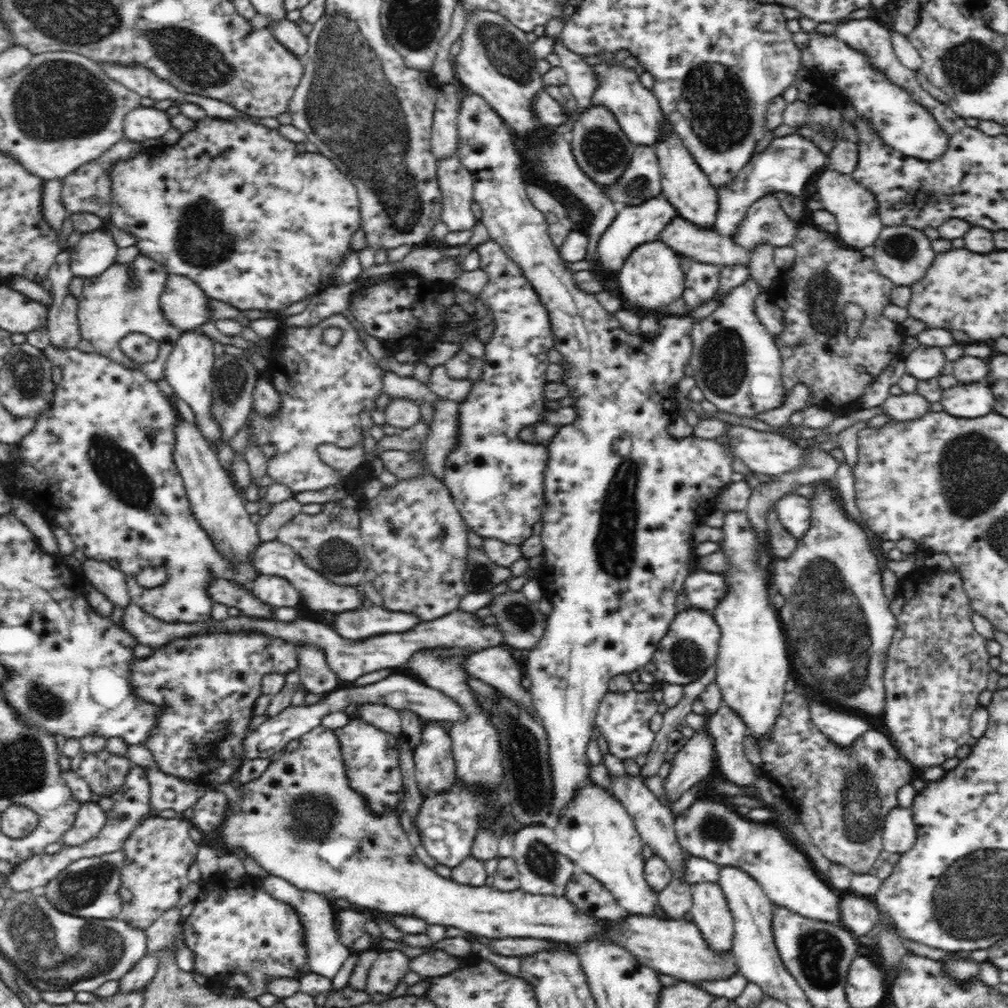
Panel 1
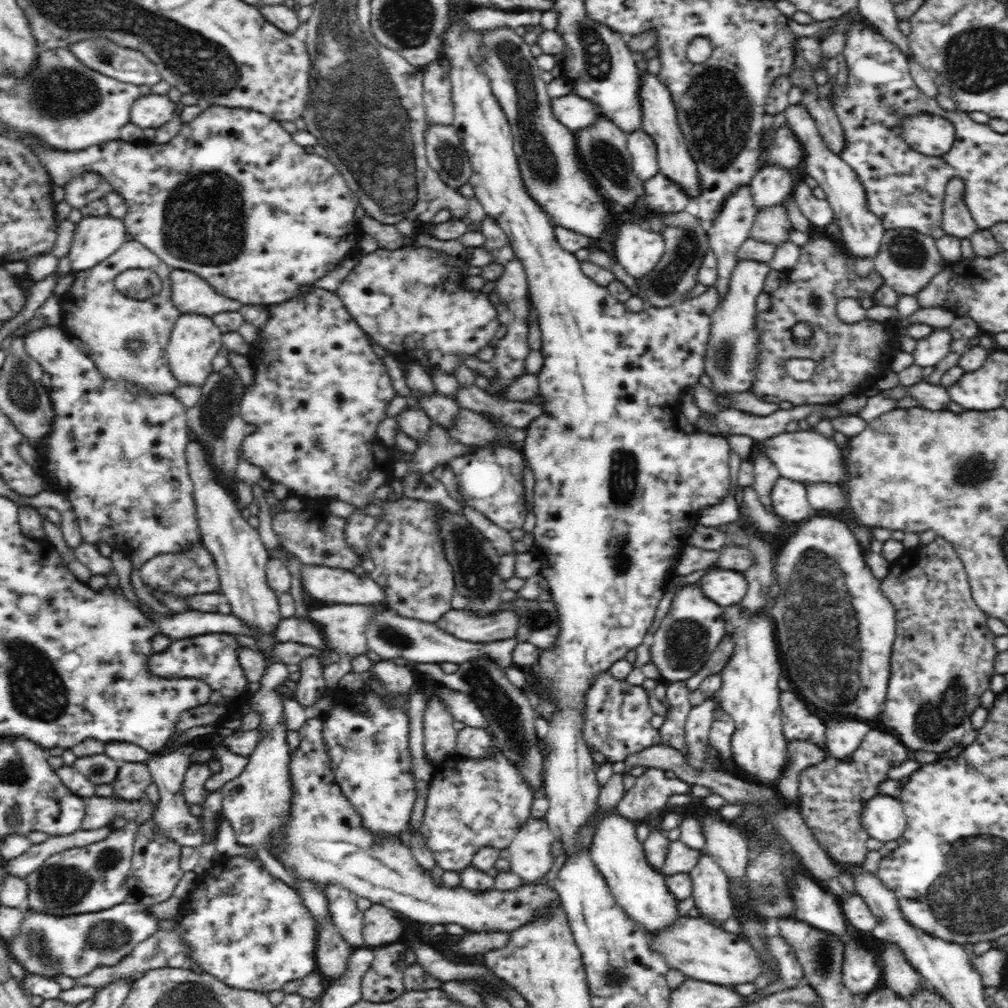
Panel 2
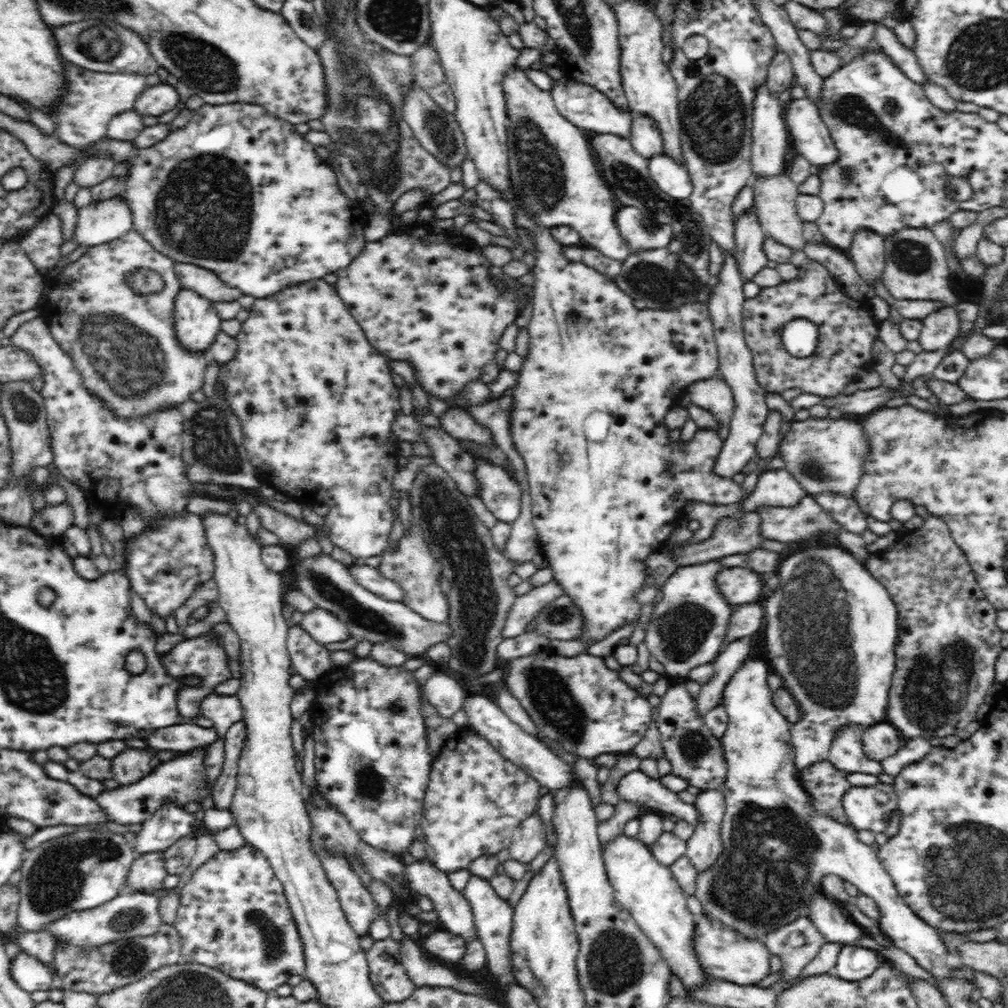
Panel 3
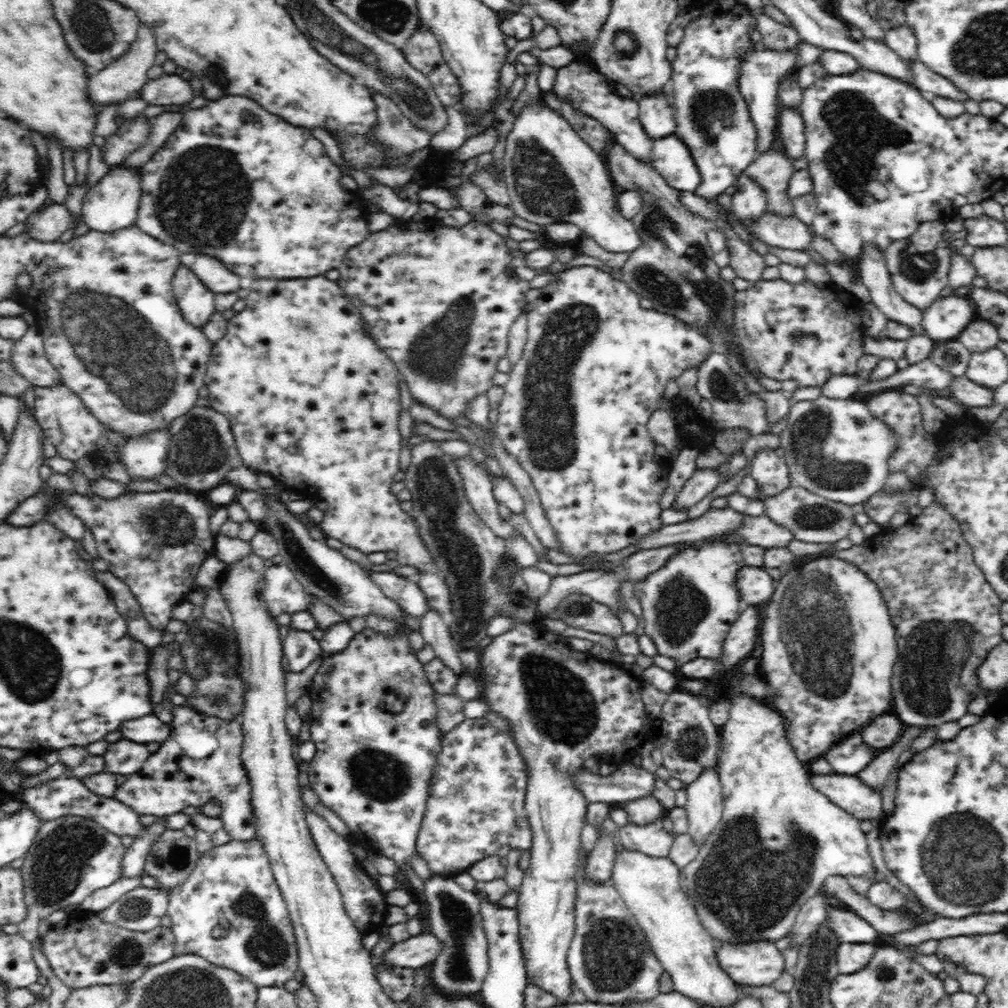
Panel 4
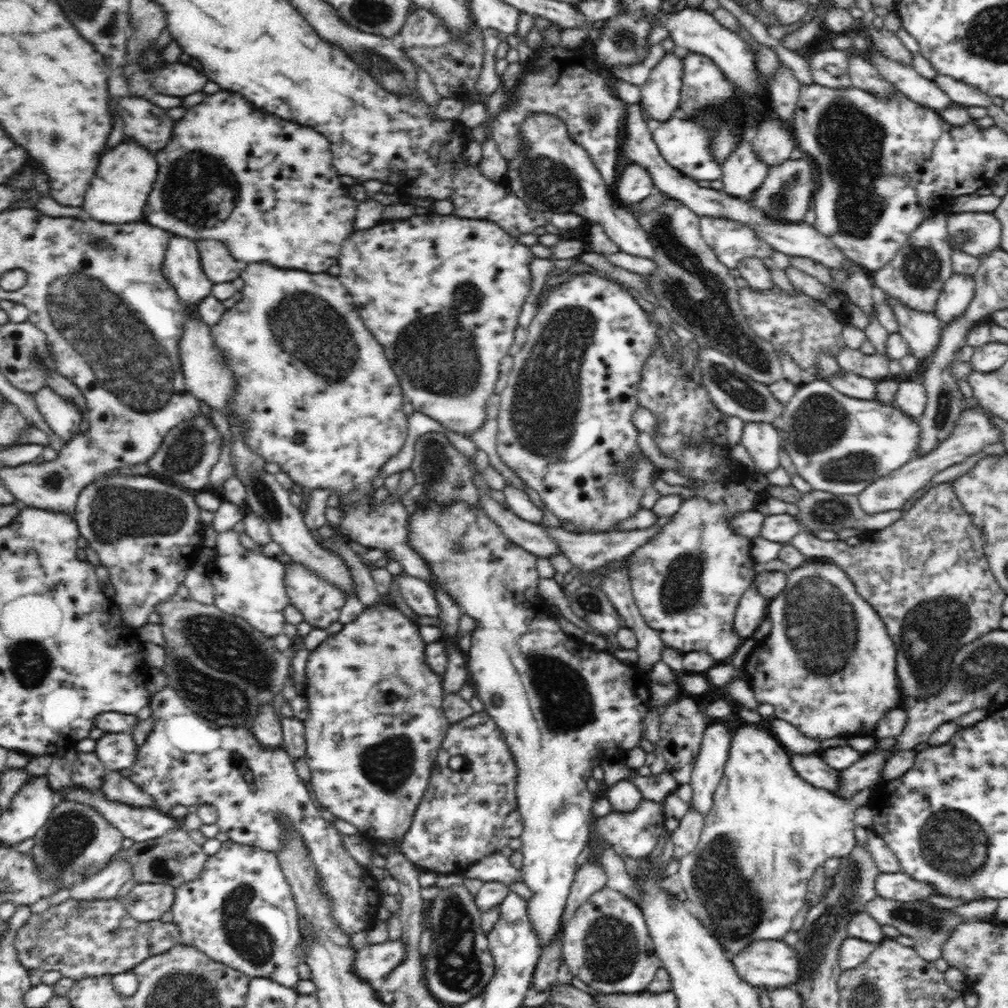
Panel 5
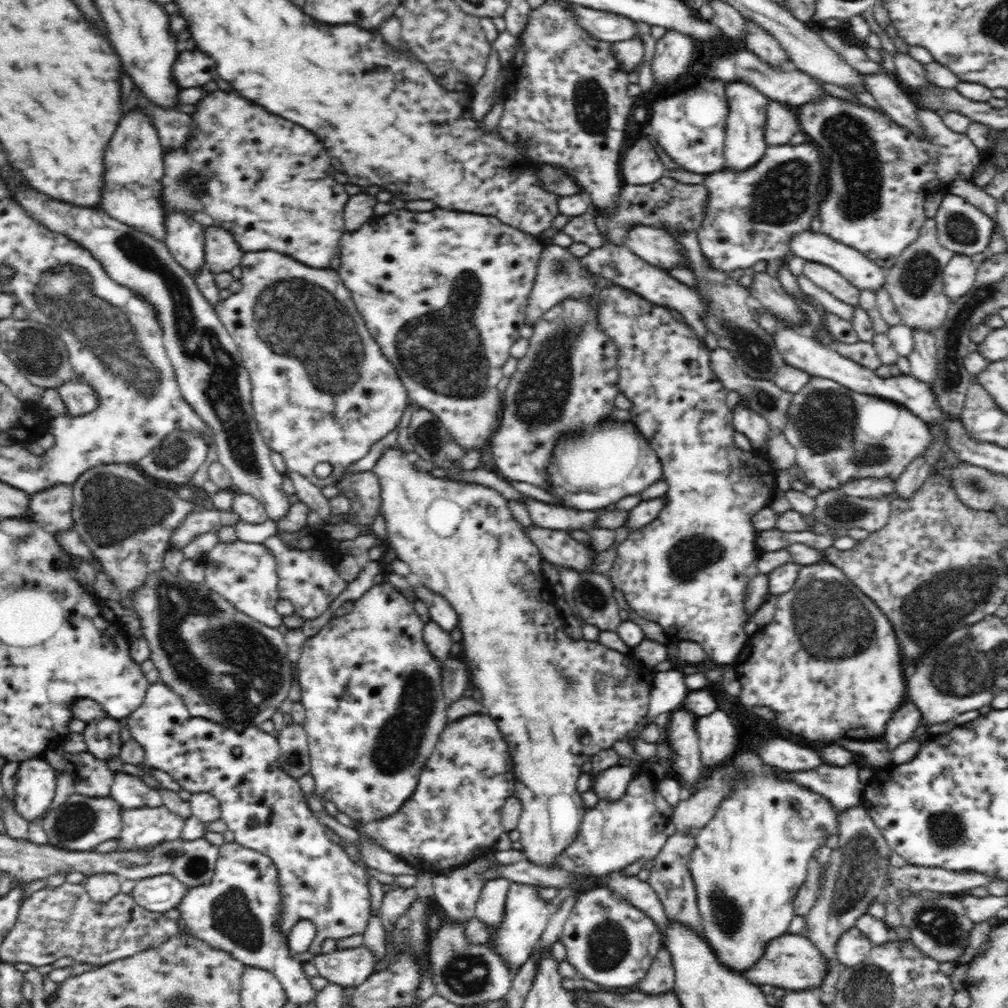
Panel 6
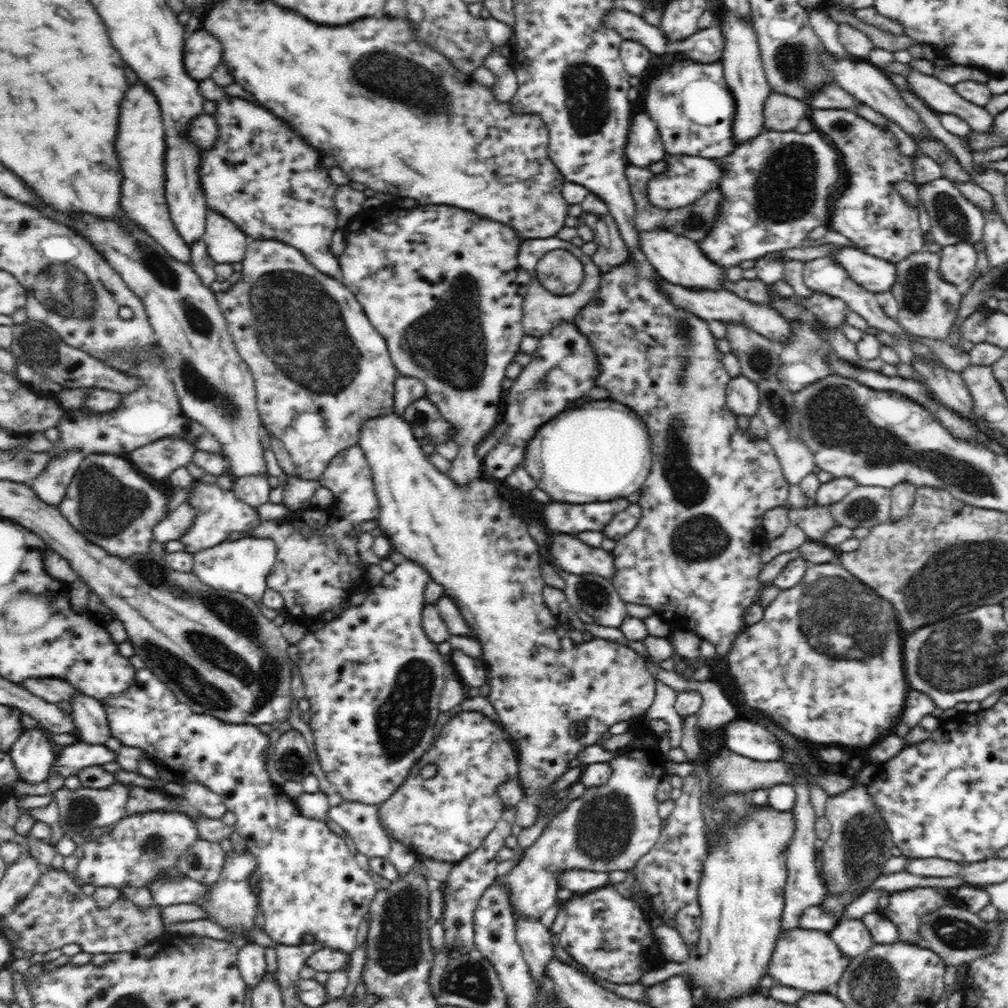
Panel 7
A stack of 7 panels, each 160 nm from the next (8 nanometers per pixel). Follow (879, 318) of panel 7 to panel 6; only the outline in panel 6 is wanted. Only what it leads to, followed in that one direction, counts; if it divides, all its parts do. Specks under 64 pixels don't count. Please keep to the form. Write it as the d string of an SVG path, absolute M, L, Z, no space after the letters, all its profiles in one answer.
M807 261L804 266L804 275L814 282L815 286L830 292L837 300L850 304L854 308L860 308L861 290L854 287L836 270L818 262Z

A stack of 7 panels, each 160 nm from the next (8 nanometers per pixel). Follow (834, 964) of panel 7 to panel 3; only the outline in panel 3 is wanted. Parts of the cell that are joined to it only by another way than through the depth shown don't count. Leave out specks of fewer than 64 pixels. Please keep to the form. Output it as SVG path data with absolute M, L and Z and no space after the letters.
M704 914L696 917L693 942L699 965L710 978L748 986L762 984L762 980L770 975L771 954L762 940L748 938L716 919L708 919Z

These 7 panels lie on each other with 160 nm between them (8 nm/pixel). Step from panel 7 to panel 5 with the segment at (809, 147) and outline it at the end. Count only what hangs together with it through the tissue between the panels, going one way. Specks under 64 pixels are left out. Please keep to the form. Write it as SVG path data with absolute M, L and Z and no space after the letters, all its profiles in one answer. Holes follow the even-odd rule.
M808 157L801 159L790 159L780 164L774 164L768 168L768 176L762 186L758 186L756 192L746 196L744 201L758 209L762 209L766 215L780 219L787 223L804 221L804 215L812 209L814 191L818 187L816 167L814 162ZM699 217L702 239L719 262L728 269L738 268L746 258L770 258L774 249L758 238L751 226L727 218Z

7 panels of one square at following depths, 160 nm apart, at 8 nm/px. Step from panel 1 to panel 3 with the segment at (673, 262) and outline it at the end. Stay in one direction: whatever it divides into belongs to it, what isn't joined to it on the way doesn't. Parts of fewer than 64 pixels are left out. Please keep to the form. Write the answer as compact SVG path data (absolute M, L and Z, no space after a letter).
M621 206L615 217L618 231L631 254L666 247L672 241L670 225L658 227L656 232L644 228L641 212L633 206Z

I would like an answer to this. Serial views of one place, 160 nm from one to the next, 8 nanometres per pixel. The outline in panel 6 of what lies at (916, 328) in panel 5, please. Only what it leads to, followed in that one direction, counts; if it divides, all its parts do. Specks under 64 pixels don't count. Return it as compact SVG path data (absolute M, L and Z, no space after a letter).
M913 329L914 346L907 356L910 375L921 382L936 384L938 380L938 355L935 335L924 329Z

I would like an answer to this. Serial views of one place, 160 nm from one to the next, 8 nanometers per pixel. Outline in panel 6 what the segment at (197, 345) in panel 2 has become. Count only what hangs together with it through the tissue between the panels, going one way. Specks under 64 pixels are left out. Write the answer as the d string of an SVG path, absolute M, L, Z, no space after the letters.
M174 212L174 214L168 214L165 220L166 238L165 244L168 247L168 251L172 254L172 257L176 260L178 265L182 266L196 278L200 269L205 267L205 230L199 222L195 221L195 218L191 217L191 214L180 214Z

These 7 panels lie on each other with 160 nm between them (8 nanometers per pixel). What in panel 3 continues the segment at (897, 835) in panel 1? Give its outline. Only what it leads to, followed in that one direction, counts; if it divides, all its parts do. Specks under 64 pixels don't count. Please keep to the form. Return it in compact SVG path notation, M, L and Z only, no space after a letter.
M856 786L842 798L843 810L849 822L859 830L884 832L890 816L898 809L894 786Z

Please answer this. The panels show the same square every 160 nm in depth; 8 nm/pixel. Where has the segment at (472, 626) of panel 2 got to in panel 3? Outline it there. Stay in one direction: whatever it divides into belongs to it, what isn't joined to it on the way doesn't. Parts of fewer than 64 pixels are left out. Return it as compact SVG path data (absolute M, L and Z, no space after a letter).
M552 580L542 586L534 587L522 596L517 596L503 626L504 638L520 636L526 631L528 623L532 622L547 604L562 595L564 595L563 588Z

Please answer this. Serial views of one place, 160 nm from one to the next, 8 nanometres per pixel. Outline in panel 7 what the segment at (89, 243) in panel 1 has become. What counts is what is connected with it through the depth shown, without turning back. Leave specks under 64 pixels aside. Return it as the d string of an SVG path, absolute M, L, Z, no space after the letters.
M138 82L126 92L120 110L116 156L120 162L120 172L124 174L120 197L122 212L126 212L136 226L156 240L172 259L191 265L190 245L176 231L164 194L165 134L160 105L151 91L142 84Z

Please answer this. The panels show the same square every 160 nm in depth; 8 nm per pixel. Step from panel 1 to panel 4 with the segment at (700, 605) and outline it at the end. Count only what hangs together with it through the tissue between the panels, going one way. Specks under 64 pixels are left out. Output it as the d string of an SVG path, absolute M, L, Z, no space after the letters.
M742 567L736 575L736 586L742 602L748 606L763 606L770 600L777 581L772 579L764 567Z

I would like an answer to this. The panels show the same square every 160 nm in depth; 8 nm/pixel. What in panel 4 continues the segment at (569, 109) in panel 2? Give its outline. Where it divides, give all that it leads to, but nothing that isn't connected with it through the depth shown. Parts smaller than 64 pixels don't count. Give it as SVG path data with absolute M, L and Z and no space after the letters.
M574 60L568 65L557 69L553 91L582 114L600 121L610 131L614 142L622 145L634 157L651 164L651 152L654 139L650 138L642 128L639 119L639 104L634 98L625 99L614 95L608 88L608 78L592 68L586 60Z

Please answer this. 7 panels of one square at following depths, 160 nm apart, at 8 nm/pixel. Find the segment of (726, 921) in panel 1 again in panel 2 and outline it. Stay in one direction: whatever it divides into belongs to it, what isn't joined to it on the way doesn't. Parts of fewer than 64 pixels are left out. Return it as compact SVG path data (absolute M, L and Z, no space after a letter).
M702 851L698 865L692 868L692 898L699 916L714 926L724 924L732 916L732 899L727 876L710 855Z

